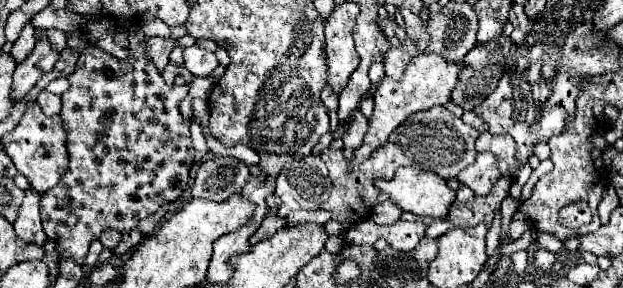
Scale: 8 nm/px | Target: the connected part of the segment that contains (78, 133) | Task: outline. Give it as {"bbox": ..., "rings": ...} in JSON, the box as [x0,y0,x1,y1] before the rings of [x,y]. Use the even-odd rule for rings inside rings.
{"bbox":[41,28,193,264],"rings":[[[133,28],[129,32],[129,52],[131,52],[131,60],[129,62],[123,62],[123,60],[117,60],[115,56],[107,54],[105,50],[97,48],[97,46],[87,46],[81,54],[79,54],[79,60],[77,60],[77,66],[75,66],[75,72],[67,78],[71,88],[69,92],[65,92],[61,96],[63,100],[63,110],[61,110],[61,118],[65,122],[65,130],[67,130],[67,138],[69,138],[69,144],[67,144],[67,150],[69,150],[69,158],[71,158],[71,164],[69,164],[69,170],[67,174],[61,178],[61,182],[57,186],[53,186],[49,192],[43,194],[41,198],[41,222],[43,222],[43,230],[45,234],[57,242],[57,250],[59,250],[59,256],[63,258],[75,258],[77,264],[83,264],[85,256],[87,256],[87,250],[91,246],[93,240],[97,240],[101,236],[103,230],[117,230],[117,232],[127,232],[131,228],[135,228],[139,224],[139,220],[147,218],[149,214],[155,214],[165,202],[173,202],[181,196],[181,192],[185,190],[187,186],[187,180],[189,180],[189,166],[193,162],[193,144],[191,144],[191,134],[189,134],[189,120],[185,120],[179,112],[179,102],[187,96],[189,92],[189,86],[187,84],[173,84],[173,86],[167,86],[163,82],[163,76],[157,72],[157,68],[147,60],[147,36],[139,30],[139,28]]]}

